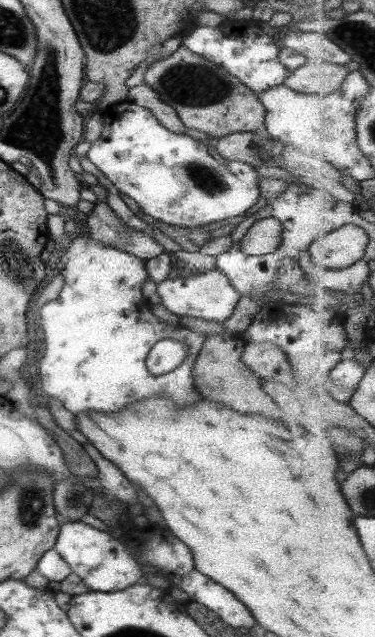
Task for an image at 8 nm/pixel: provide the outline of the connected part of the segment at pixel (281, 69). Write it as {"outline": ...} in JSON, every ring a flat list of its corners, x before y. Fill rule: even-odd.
{"outline":[[232,19,215,27,196,26,190,33,181,37,180,45,187,48,191,54,224,67,232,77,236,77,256,94,276,87,290,77,291,71,278,61,279,47,272,42,270,35,264,33,260,21]]}

